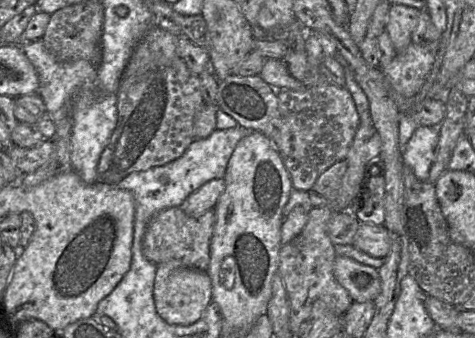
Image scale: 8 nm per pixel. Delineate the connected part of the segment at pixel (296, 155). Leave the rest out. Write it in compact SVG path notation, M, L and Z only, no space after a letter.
M308 31L305 48L307 61L312 69L309 86L301 90L281 90L277 94L277 98L282 120L291 141L291 152L282 156L282 160L291 179L293 189L309 191L319 175L337 161L344 159L358 129L359 114L350 92L345 87L339 87L328 82L326 77L319 71L319 65L324 57L336 56L337 48L335 43L324 34Z

